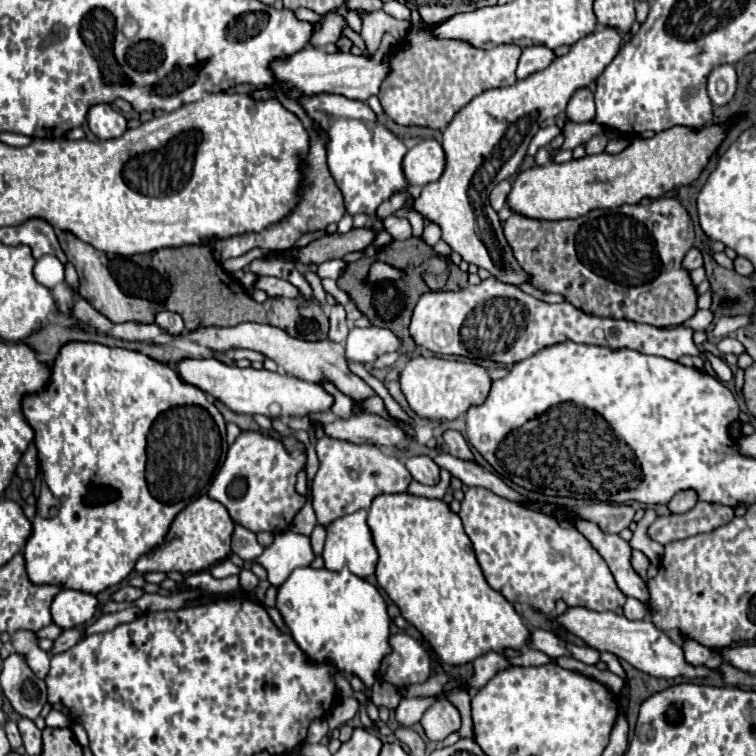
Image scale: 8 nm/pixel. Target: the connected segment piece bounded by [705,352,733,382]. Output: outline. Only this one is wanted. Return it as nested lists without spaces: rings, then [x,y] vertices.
[[[706,352],[705,356],[711,362],[712,367],[716,373],[716,377],[720,381],[728,382],[733,378],[733,373],[725,361],[712,355],[709,352]]]

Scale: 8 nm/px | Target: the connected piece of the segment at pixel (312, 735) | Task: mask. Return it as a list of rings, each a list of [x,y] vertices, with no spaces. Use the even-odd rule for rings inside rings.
[[[315,720],[309,728],[309,734],[307,734],[307,744],[317,744],[321,742],[321,738],[325,738],[329,732],[329,726],[327,726],[327,720]]]

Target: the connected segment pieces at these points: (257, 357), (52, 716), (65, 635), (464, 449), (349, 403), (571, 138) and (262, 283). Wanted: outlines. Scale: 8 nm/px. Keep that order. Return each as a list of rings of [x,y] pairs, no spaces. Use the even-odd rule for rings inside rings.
[[[239,349],[239,350],[234,351],[233,359],[235,362],[241,359],[248,359],[251,362],[254,362],[254,361],[263,362],[266,359],[266,357],[263,354],[253,351],[253,350]]]
[[[51,710],[51,712],[47,714],[45,722],[47,722],[47,726],[51,726],[51,728],[65,728],[65,726],[69,726],[69,724],[71,724],[69,716],[61,714],[59,710]]]
[[[69,628],[69,630],[63,630],[61,636],[57,640],[53,640],[53,648],[49,650],[49,656],[55,656],[59,652],[65,652],[69,650],[71,646],[75,646],[81,638],[83,638],[83,630],[77,630],[77,628]]]
[[[445,430],[443,440],[445,440],[447,452],[451,456],[457,456],[457,458],[463,458],[463,460],[473,460],[473,454],[471,454],[465,438],[457,430]]]
[[[331,380],[321,382],[323,390],[327,390],[333,396],[333,404],[331,404],[331,412],[339,418],[351,418],[353,414],[357,414],[357,408],[361,406],[359,400],[351,398],[349,394],[343,394]]]
[[[569,122],[565,124],[563,128],[563,134],[565,134],[565,142],[561,146],[561,150],[573,150],[575,146],[587,142],[589,138],[593,138],[595,134],[599,134],[603,130],[601,124],[597,122],[591,122],[591,124],[575,124],[575,122]]]
[[[257,274],[255,288],[267,292],[267,296],[271,296],[271,298],[277,298],[277,296],[297,298],[299,296],[299,290],[293,284],[289,284],[287,280],[281,280],[281,278],[273,278],[273,276],[259,276]]]

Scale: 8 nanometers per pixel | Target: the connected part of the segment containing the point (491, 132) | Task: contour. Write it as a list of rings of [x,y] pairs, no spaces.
[[[603,26],[575,42],[571,50],[565,56],[555,58],[549,68],[535,72],[525,80],[517,80],[509,88],[495,88],[487,90],[487,94],[475,96],[449,122],[443,134],[447,168],[437,182],[423,186],[413,208],[441,226],[443,240],[453,252],[461,254],[467,264],[489,270],[491,276],[503,284],[529,284],[531,276],[517,264],[517,258],[503,236],[503,224],[489,204],[489,194],[495,184],[519,172],[527,156],[527,146],[541,124],[563,114],[571,96],[577,90],[587,88],[607,68],[607,64],[611,64],[619,50],[621,34],[611,26]]]

